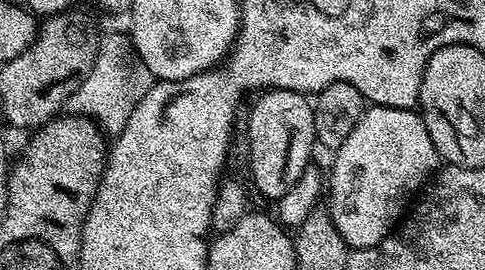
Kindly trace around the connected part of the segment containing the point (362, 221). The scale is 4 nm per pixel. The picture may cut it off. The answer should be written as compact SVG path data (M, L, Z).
M371 105L362 115L356 128L352 128L348 140L344 140L344 144L333 158L334 167L331 168L330 174L328 170L328 198L330 194L328 213L336 224L340 236L346 241L347 247L354 250L377 246L379 242L391 237L392 231L403 217L402 209L405 208L410 194L417 195L440 166L436 144L432 142L432 136L429 135L421 113L376 105Z

